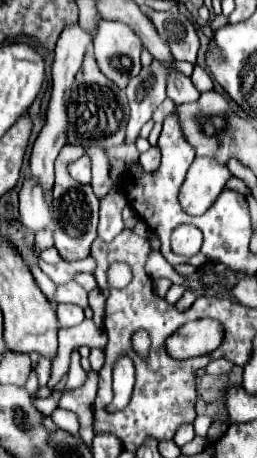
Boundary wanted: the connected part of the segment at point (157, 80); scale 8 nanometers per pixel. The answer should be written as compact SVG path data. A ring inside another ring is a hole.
M158 61L142 69L140 75L128 83L126 97L130 103L126 143L136 143L142 125L152 119L154 109L166 99L166 69Z

